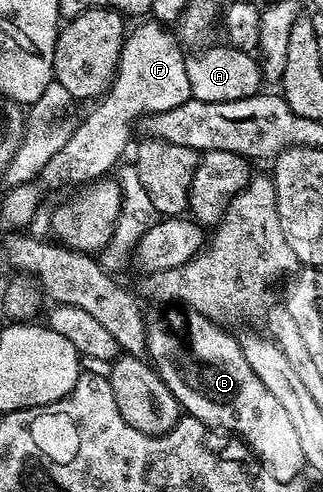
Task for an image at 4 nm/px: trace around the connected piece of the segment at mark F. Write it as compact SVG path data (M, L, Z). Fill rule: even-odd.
M147 18L138 24L124 38L111 89L94 105L96 107L89 116L78 123L63 150L44 167L43 172L53 183L63 182L68 176L102 177L99 175L105 173L113 160L119 159L124 152L136 120L171 111L191 98L187 60L183 58L184 51L176 35L156 18Z

